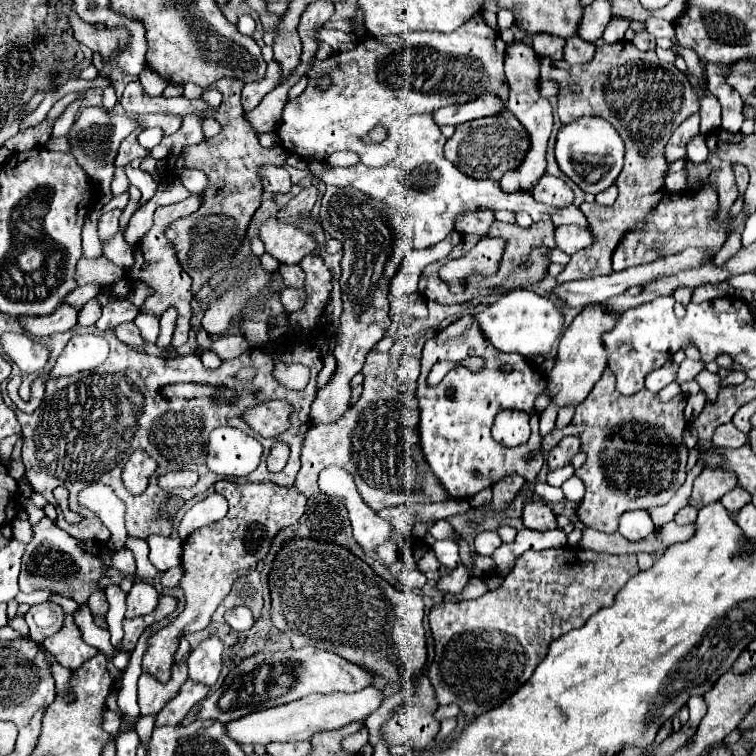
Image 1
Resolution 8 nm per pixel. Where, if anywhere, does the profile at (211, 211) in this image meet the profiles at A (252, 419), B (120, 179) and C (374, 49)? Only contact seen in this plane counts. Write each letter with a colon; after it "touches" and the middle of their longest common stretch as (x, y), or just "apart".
A: apart
B: apart
C: touches (284, 149)

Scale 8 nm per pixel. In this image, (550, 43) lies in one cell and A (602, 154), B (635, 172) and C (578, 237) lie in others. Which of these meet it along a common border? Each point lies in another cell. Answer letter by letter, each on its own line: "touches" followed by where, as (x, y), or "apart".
A: apart
B: touches (549, 58)
C: apart

